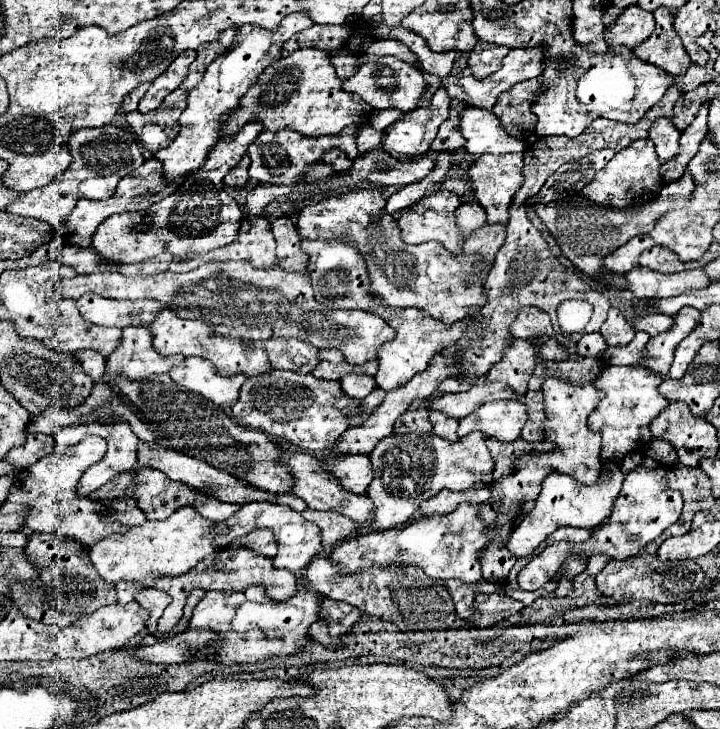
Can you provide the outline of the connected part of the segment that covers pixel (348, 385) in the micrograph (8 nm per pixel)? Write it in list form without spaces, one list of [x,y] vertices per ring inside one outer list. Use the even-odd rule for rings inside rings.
[[[350,373],[346,377],[340,379],[340,385],[342,385],[342,391],[354,399],[364,399],[374,387],[374,377],[370,375],[364,375],[364,373]]]

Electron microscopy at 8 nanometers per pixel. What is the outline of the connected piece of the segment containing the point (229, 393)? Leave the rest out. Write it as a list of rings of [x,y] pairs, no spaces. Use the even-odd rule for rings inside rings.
[[[186,357],[186,359],[182,361],[182,365],[178,365],[178,367],[176,367],[174,371],[170,371],[168,375],[170,375],[170,379],[172,379],[174,383],[182,385],[182,387],[188,389],[188,391],[200,393],[202,397],[206,397],[208,401],[212,401],[212,403],[216,403],[216,405],[220,405],[220,407],[224,407],[224,409],[232,407],[232,405],[238,401],[238,391],[240,391],[242,383],[246,381],[242,375],[236,375],[236,377],[232,377],[232,379],[222,377],[222,375],[216,371],[216,367],[214,367],[208,359],[202,359],[202,357]]]

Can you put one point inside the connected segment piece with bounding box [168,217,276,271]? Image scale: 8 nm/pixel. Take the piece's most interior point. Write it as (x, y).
(255, 243)

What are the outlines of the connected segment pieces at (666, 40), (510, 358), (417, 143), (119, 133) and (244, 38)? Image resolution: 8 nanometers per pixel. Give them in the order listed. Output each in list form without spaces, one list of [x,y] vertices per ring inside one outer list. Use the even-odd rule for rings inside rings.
[[[662,7],[654,11],[656,19],[656,29],[654,33],[634,49],[634,55],[642,61],[650,61],[656,67],[672,73],[672,75],[682,75],[688,65],[692,63],[678,33],[672,27],[672,13]]]
[[[514,339],[506,349],[502,361],[490,369],[486,381],[504,381],[514,389],[518,397],[524,397],[528,379],[536,365],[536,355],[538,353],[530,341]]]
[[[438,89],[428,107],[406,113],[388,131],[384,131],[382,148],[394,159],[406,161],[428,153],[438,127],[450,115],[450,97]]]
[[[104,125],[96,129],[80,129],[70,135],[70,167],[40,189],[22,193],[22,197],[8,207],[10,213],[20,217],[32,217],[38,221],[48,221],[50,225],[64,225],[68,213],[78,199],[106,199],[114,195],[118,181],[138,169],[144,163],[140,147],[128,129],[116,125]]]
[[[294,13],[290,17],[284,17],[278,31],[266,31],[258,25],[242,25],[238,29],[238,35],[234,39],[234,45],[230,45],[230,49],[220,55],[214,63],[208,65],[202,81],[190,91],[188,95],[188,105],[180,115],[180,131],[176,135],[176,139],[154,153],[154,159],[158,159],[164,165],[164,173],[162,177],[166,181],[176,181],[180,177],[190,177],[196,169],[200,169],[206,161],[208,151],[212,149],[212,145],[222,137],[222,115],[238,109],[240,99],[244,97],[246,89],[250,89],[250,85],[254,85],[254,81],[260,77],[260,73],[272,65],[274,61],[278,61],[282,57],[282,45],[284,41],[288,41],[292,35],[300,33],[302,29],[312,27],[312,19],[304,13]]]

